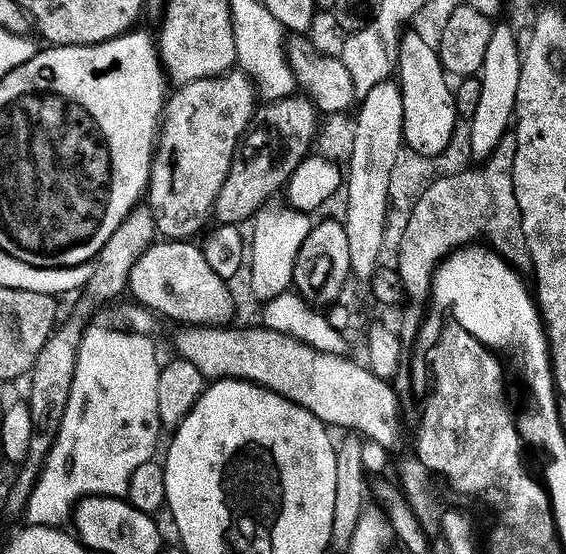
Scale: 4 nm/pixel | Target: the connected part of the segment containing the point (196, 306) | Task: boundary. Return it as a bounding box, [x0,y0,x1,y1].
[128,239,235,326]

